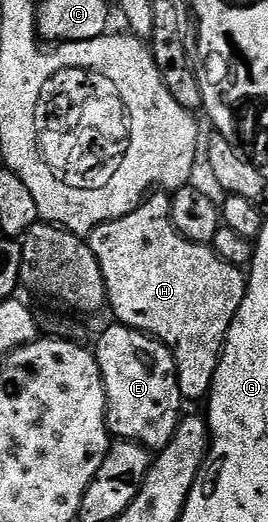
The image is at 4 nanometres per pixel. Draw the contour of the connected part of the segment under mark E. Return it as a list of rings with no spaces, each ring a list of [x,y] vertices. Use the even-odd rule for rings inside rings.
[[[115,322],[113,326],[104,328],[98,344],[93,344],[92,347],[94,356],[98,358],[106,389],[106,423],[110,427],[110,434],[120,439],[142,443],[151,449],[164,448],[170,444],[184,418],[184,400],[180,393],[178,366],[174,355],[153,335],[145,335],[144,332],[119,322]]]

